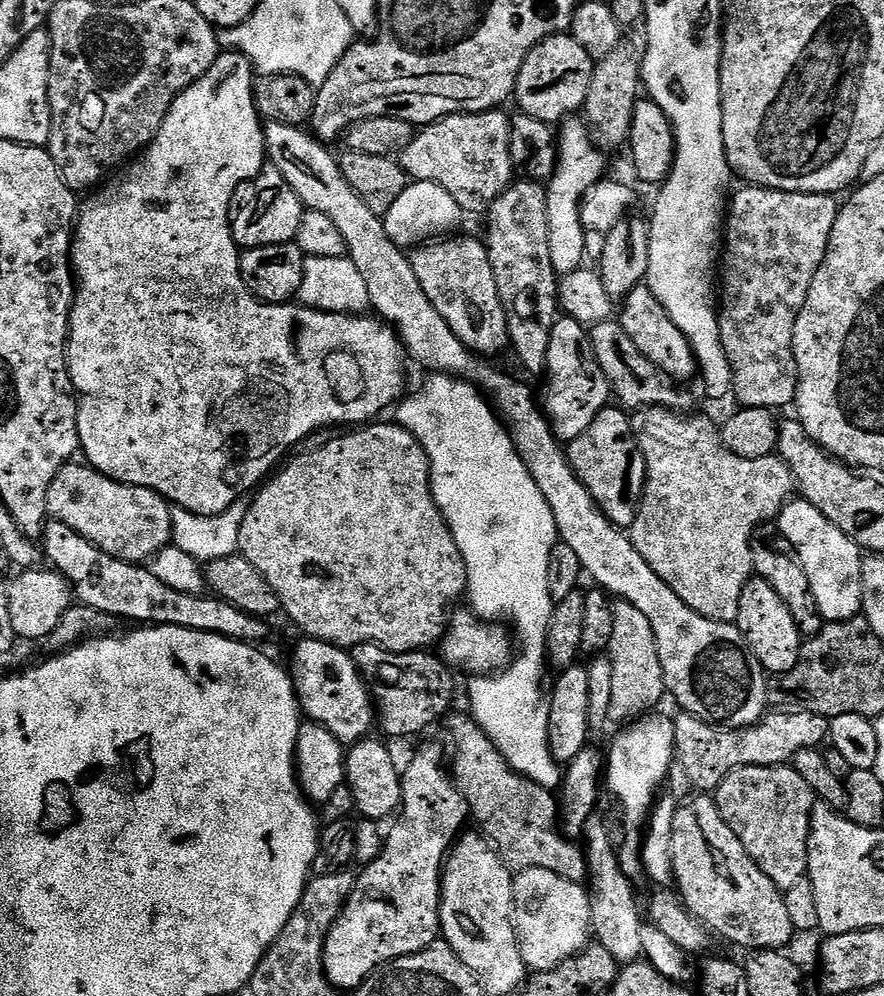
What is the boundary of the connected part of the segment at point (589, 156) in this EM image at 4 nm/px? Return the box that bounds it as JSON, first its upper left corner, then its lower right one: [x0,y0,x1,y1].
[546,118,605,274]

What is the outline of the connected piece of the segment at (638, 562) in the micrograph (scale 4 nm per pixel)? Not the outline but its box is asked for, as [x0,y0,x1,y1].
[264,123,768,728]

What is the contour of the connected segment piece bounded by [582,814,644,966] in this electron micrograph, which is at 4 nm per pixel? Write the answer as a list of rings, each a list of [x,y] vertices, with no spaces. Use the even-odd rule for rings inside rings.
[[[598,814],[592,816],[586,822],[582,837],[585,842],[585,856],[588,859],[592,932],[597,943],[608,950],[616,962],[623,966],[639,961],[643,955],[640,944],[640,928],[644,923],[642,908],[641,905],[640,908],[638,906],[634,884],[620,871],[617,851],[610,842],[610,834],[601,818]]]

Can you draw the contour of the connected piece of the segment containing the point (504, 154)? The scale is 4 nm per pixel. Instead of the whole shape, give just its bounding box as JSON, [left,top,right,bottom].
[398,110,514,213]

